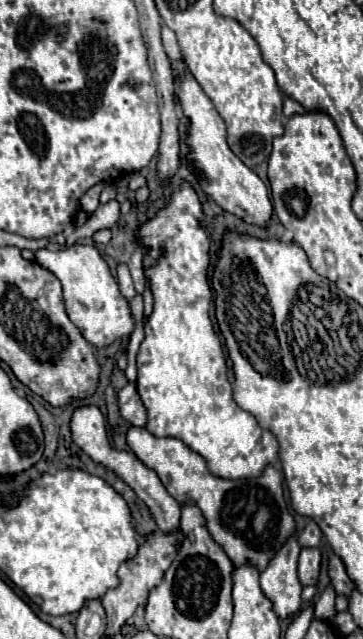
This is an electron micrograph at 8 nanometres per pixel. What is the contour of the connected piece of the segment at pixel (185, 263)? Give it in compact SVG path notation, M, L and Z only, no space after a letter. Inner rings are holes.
M181 181L167 205L159 209L137 229L137 243L147 247L143 257L145 275L151 285L155 299L153 315L145 325L145 339L137 353L137 391L147 409L147 431L155 437L179 437L193 451L197 451L213 475L223 479L257 477L263 473L267 463L277 463L279 443L277 439L259 427L255 417L243 411L233 399L233 387L227 379L227 361L223 345L211 321L213 289L209 285L209 243L211 235L203 227L203 205L197 197L195 187L189 181Z

